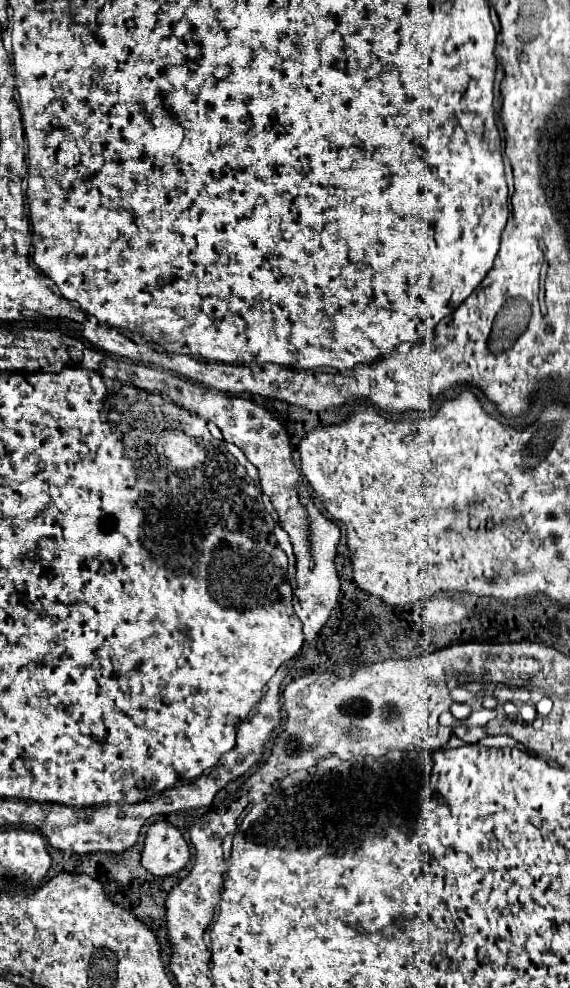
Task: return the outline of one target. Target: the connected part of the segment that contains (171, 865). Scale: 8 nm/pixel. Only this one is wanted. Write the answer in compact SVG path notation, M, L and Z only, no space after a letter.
M157 821L147 829L141 863L149 873L157 877L173 875L181 871L189 863L189 859L189 845L175 825Z

